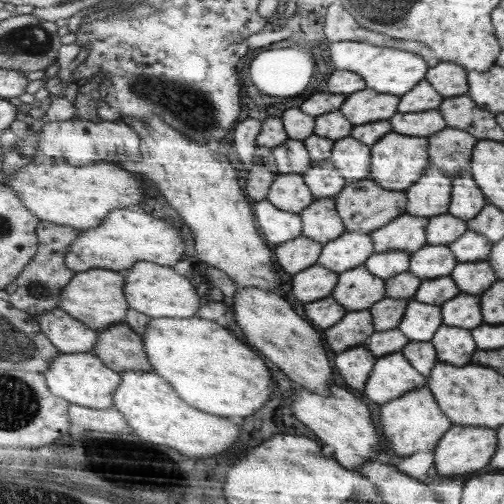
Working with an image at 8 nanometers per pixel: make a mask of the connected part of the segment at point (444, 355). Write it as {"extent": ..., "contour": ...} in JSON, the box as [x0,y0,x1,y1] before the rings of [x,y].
{"extent":[429,326,478,366],"contour":[[[442,326],[429,341],[436,350],[438,363],[448,362],[464,366],[472,362],[473,355],[478,350],[471,329],[466,328]]]}

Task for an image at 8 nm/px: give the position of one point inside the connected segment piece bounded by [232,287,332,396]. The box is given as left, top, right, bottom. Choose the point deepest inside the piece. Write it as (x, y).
(268, 322)

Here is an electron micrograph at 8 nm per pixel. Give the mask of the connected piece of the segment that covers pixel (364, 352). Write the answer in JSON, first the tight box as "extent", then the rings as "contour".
{"extent":[334,345,376,392],"contour":[[[361,345],[338,353],[334,358],[334,364],[337,365],[342,380],[348,386],[351,386],[353,390],[363,392],[375,360],[376,358],[372,352]]]}

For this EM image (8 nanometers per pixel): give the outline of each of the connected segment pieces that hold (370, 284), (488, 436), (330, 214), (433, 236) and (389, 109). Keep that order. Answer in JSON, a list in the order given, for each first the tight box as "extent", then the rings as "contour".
[{"extent":[332,264,387,312],"contour":[[[362,264],[340,274],[332,295],[347,312],[366,311],[387,296],[387,288],[384,279],[374,276]]]},{"extent":[433,425,498,476],"contour":[[[454,425],[449,430],[450,432],[446,431],[446,440],[439,442],[433,450],[434,474],[448,476],[448,474],[476,472],[476,470],[482,470],[490,462],[497,449],[498,434],[496,434],[496,429]]]},{"extent":[300,197,345,246],"contour":[[[334,197],[314,200],[300,215],[304,224],[302,235],[320,241],[323,246],[345,234],[345,224]]]},{"extent":[428,213,468,245],"contour":[[[449,213],[431,217],[428,226],[428,244],[446,245],[457,242],[468,230],[468,222]]]},{"extent":[342,90,400,125],"contour":[[[360,90],[350,94],[350,100],[346,100],[346,108],[342,108],[342,114],[353,125],[376,123],[378,120],[392,118],[400,102],[398,96]]]}]

